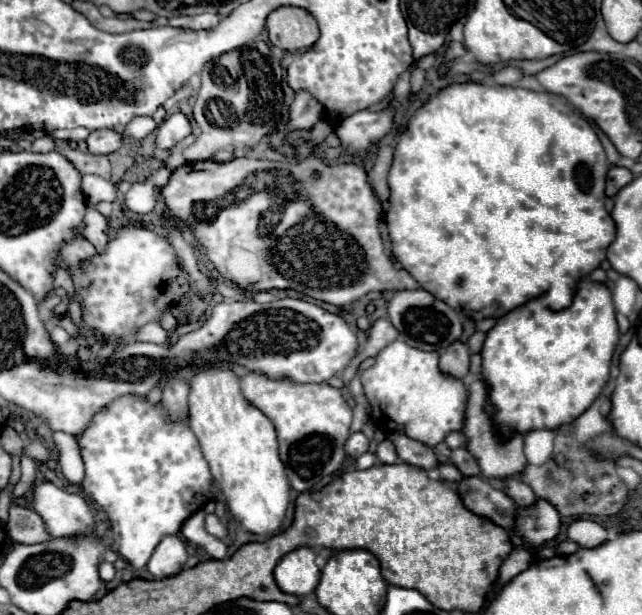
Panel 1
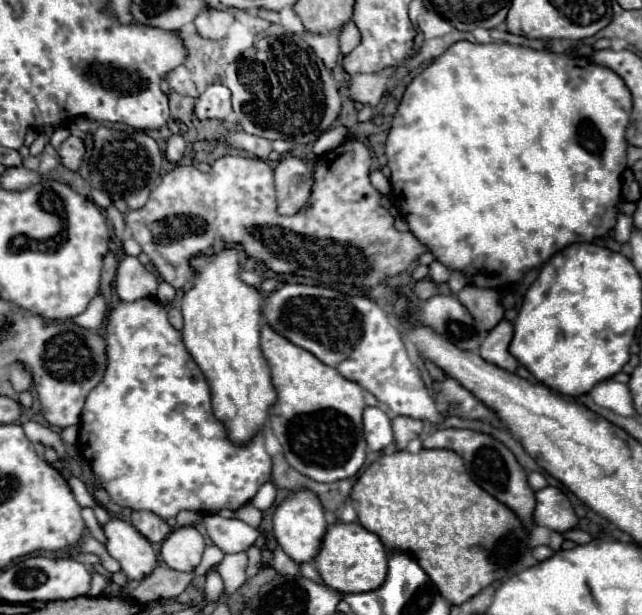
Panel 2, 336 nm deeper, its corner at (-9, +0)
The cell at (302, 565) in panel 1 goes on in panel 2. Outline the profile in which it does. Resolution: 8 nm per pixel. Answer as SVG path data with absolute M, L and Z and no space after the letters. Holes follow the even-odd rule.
M296 492L290 498L286 498L274 512L274 536L280 544L280 548L296 562L312 562L322 546L322 538L326 532L326 520L324 520L324 508L318 502L318 498L312 492Z

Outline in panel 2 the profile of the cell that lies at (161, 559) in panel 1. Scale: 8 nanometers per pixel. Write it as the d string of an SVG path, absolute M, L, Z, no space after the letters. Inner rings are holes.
M182 526L174 530L164 542L162 542L162 562L174 570L192 572L202 558L206 544L202 534L194 526Z

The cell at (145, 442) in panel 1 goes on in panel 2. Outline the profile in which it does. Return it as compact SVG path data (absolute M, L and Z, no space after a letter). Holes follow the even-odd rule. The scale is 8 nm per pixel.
M144 298L136 302L120 302L108 316L106 324L106 346L108 346L108 368L104 374L104 380L88 394L84 410L82 410L82 420L80 420L80 432L78 432L78 452L88 460L96 482L110 494L110 498L120 506L120 508L130 508L130 510L146 510L162 520L174 518L182 510L192 510L198 514L216 514L224 508L228 510L238 510L246 502L254 498L258 488L270 480L270 456L264 450L264 434L258 434L250 446L234 446L226 438L224 426L214 418L212 406L210 406L210 388L206 378L202 376L200 368L194 364L192 356L186 352L186 346L182 342L182 334L174 330L166 318L166 310L154 300L154 298Z

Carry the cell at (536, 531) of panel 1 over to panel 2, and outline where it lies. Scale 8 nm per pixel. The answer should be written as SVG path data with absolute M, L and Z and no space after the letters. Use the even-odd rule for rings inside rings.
M546 486L536 492L534 524L564 534L578 524L578 516L574 514L570 500L562 490Z

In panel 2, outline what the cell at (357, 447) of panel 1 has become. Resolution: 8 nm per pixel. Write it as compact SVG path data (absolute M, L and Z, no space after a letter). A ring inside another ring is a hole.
M366 408L364 410L364 436L368 448L374 452L384 450L392 444L392 428L390 418L382 408Z

